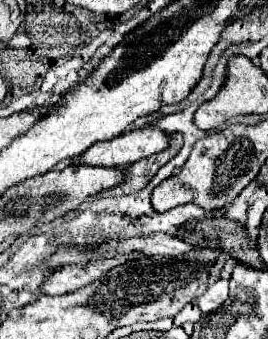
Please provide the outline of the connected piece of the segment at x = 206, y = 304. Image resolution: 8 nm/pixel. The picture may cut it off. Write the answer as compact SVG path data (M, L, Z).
M217 280L215 284L211 284L211 286L199 296L197 304L199 304L199 308L201 308L203 314L209 314L209 312L217 310L217 308L225 302L227 292L229 292L227 284L229 284L229 280Z

